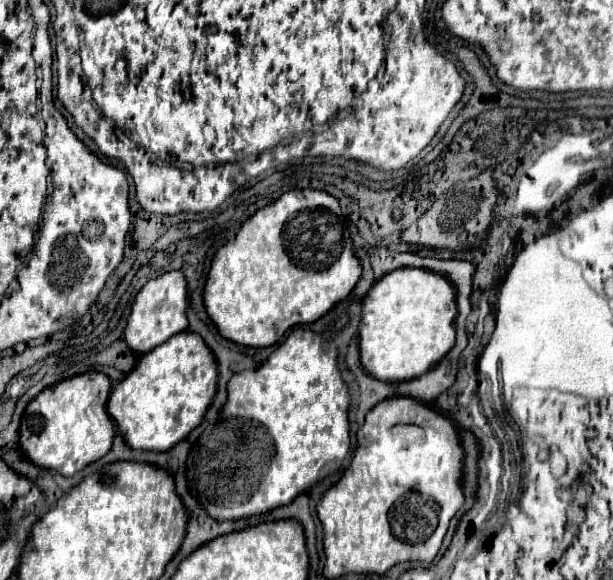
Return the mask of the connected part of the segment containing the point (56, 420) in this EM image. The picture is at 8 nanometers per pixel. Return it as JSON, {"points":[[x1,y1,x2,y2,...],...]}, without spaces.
{"points":[[87,372,45,388,33,398,21,418,19,438,23,454,39,468,73,476,87,464,103,458,113,444,115,426,105,410,111,380,101,372]]}

